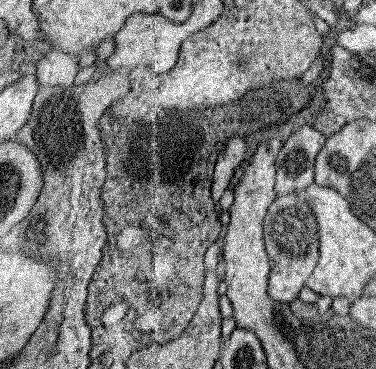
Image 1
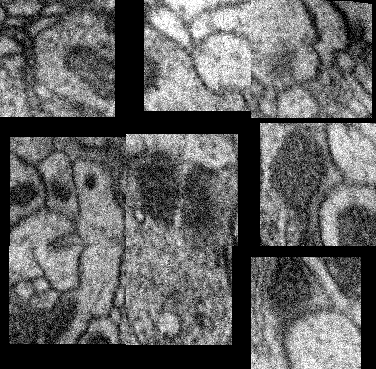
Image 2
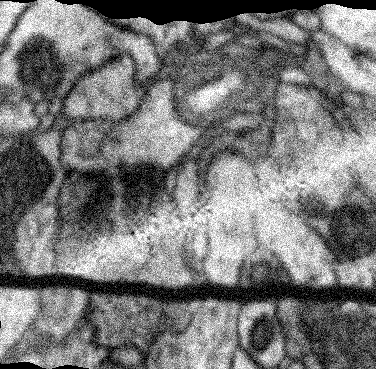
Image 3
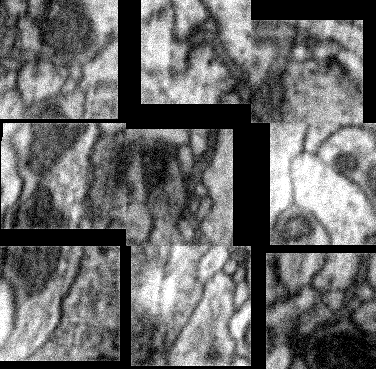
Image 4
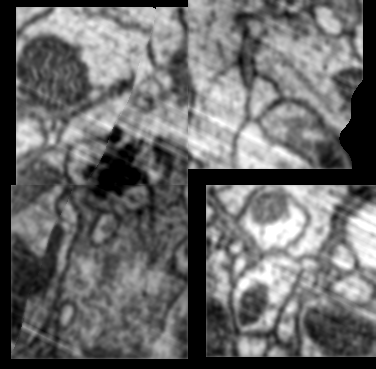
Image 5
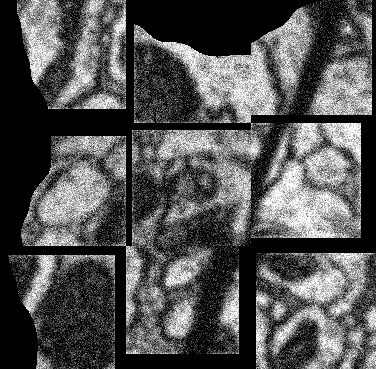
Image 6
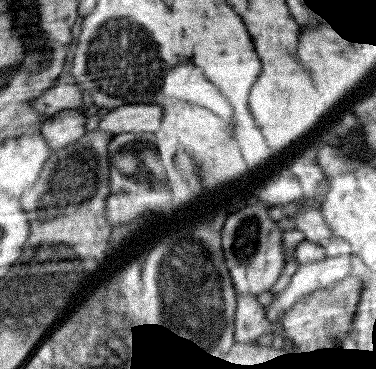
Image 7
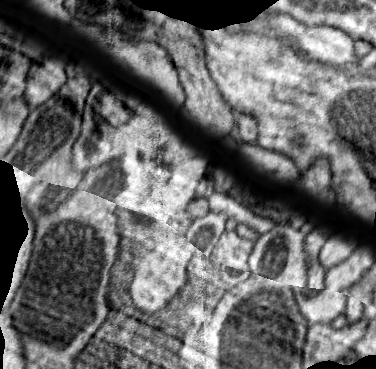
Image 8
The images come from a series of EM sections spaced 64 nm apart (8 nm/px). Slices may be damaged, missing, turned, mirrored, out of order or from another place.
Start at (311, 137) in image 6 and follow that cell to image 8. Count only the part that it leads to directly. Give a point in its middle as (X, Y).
(248, 127)

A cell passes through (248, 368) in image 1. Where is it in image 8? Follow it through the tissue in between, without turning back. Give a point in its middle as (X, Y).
(277, 258)

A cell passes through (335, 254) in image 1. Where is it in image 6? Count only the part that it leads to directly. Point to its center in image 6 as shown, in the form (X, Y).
(325, 220)

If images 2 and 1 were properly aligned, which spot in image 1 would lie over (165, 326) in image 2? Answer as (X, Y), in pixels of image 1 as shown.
(153, 322)

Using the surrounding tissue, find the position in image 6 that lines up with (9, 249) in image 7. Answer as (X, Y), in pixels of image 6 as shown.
(38, 279)

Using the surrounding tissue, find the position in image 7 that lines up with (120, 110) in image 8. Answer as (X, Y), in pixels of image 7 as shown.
(145, 168)

